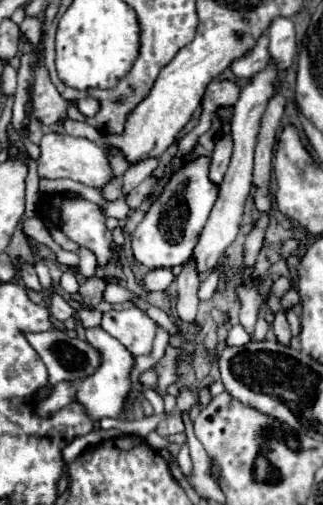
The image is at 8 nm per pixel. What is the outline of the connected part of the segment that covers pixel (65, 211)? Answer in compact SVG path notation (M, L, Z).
M41 195L37 213L45 213L51 207L61 209L61 231L75 243L91 249L101 265L105 265L111 255L113 235L105 227L105 215L99 211L97 203L83 199L65 199L63 195Z

